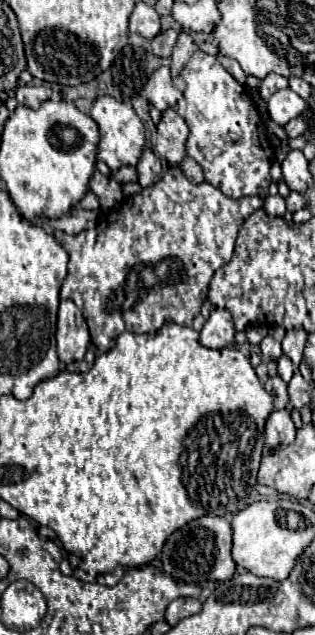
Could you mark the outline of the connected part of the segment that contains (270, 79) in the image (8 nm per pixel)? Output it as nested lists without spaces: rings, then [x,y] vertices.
[[[270,73],[270,75],[266,75],[266,77],[262,79],[262,85],[260,85],[260,89],[258,89],[258,95],[260,95],[264,101],[268,101],[268,97],[270,97],[274,91],[286,89],[286,87],[288,87],[288,79],[286,79],[286,77],[282,77],[282,75],[278,75],[278,73]]]

